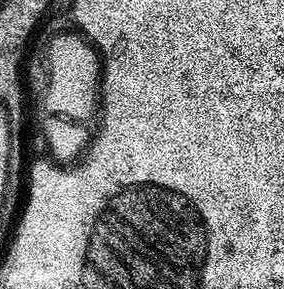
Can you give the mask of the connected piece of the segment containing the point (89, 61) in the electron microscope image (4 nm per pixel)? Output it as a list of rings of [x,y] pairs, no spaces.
[[[72,33],[57,35],[49,46],[49,80],[43,102],[48,115],[87,122],[97,110],[101,60],[86,37]]]

